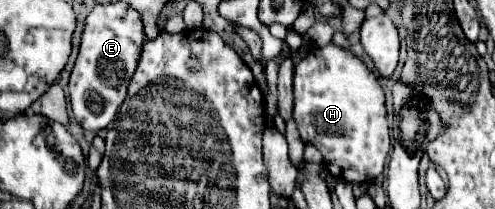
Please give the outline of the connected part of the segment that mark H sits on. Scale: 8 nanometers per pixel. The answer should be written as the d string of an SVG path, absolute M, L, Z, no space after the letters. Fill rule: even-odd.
M335 43L309 47L307 57L295 65L293 97L293 119L299 135L321 151L331 175L361 183L381 175L391 149L385 93L359 57Z

